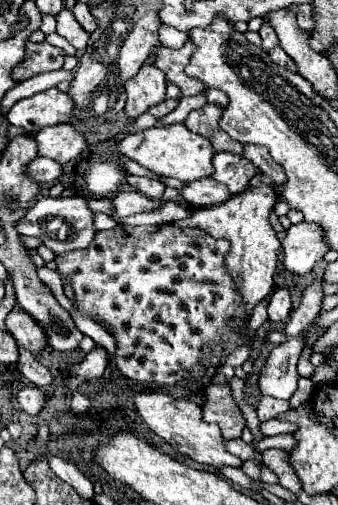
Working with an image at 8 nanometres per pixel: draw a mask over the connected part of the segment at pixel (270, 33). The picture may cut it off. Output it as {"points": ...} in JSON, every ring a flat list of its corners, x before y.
{"points":[[263,23,259,35,261,35,261,39,263,39,263,45,261,45,263,51,269,53,273,47,277,47,277,35,275,35,273,27,267,27,267,23]]}

